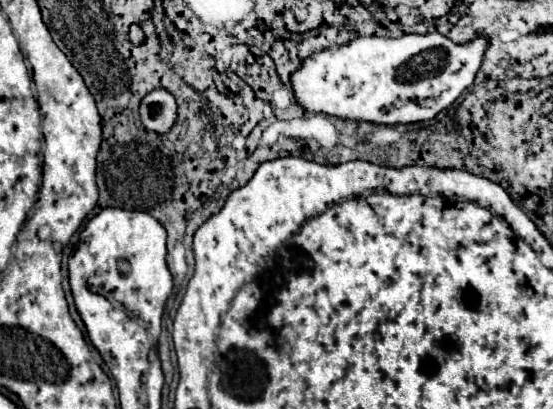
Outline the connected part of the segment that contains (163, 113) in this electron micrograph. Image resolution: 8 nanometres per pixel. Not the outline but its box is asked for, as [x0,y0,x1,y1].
[141,90,177,134]

